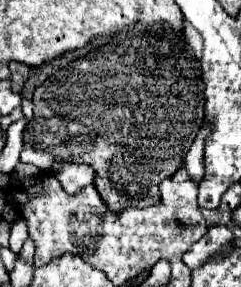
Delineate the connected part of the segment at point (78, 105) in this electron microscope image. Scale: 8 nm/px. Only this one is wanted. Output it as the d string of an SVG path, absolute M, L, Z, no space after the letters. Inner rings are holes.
M137 22L137 26L129 26L129 30L123 30L121 34L117 34L117 38L111 38L105 46L87 52L83 58L75 58L71 62L67 62L65 66L57 68L41 86L37 86L35 90L35 118L31 120L31 130L29 126L23 132L23 140L31 142L35 148L43 148L49 150L55 158L59 156L65 162L73 162L73 164L89 164L95 170L95 188L101 194L101 200L109 206L109 210L113 210L113 214L119 214L125 208L145 208L145 206L155 206L157 202L161 202L161 194L159 194L159 184L165 178L171 178L179 168L181 162L185 158L185 154L189 152L203 120L205 120L205 96L203 96L203 78L201 78L201 64L199 58L195 56L195 50L191 48L189 40L185 34L173 34L173 30L149 30L149 26L141 26L141 22Z

